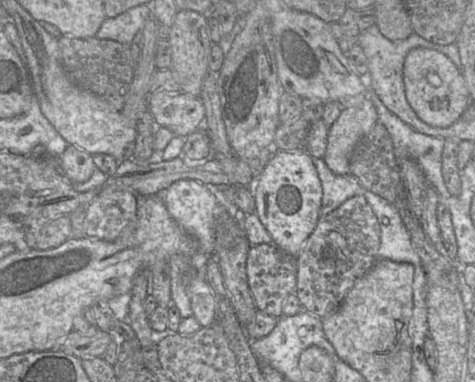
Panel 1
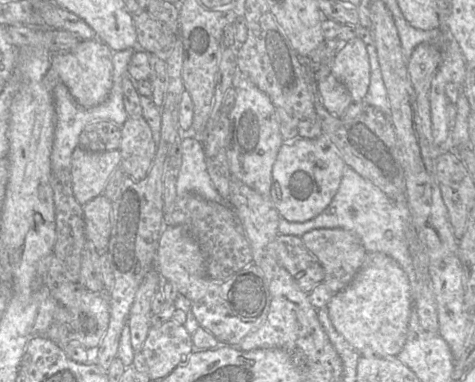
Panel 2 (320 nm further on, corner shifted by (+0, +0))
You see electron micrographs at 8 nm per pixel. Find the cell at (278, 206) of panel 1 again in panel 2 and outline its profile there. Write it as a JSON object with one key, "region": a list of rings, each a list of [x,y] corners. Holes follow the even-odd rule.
{"region":[[[323,134],[317,138],[294,137],[284,141],[273,166],[271,187],[271,199],[280,216],[289,222],[307,222],[321,214],[338,191],[345,165],[335,145]]]}

